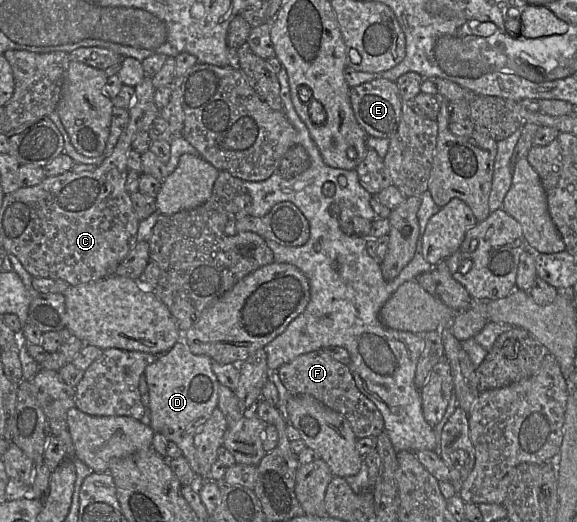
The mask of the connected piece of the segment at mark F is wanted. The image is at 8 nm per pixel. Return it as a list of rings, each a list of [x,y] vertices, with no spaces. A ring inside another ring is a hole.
[[[319,349],[282,365],[277,373],[291,395],[310,395],[327,407],[344,415],[355,436],[376,438],[385,431],[384,419],[377,406],[357,387],[347,365],[334,360],[325,349]]]

